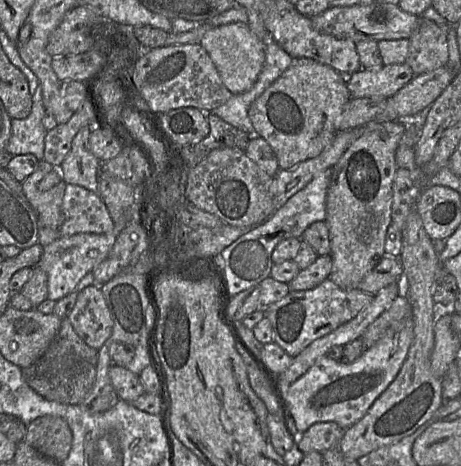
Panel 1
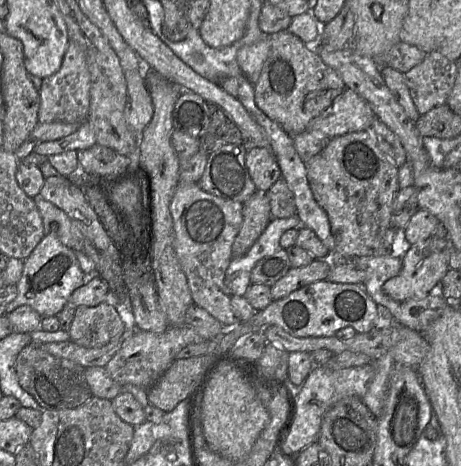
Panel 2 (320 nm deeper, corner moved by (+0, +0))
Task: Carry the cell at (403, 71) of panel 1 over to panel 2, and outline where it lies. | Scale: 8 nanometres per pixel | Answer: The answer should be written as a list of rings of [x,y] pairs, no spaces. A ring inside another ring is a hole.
[[[346,88],[328,110],[310,122],[306,131],[321,132],[330,138],[370,131],[375,117],[370,105],[355,91]]]

